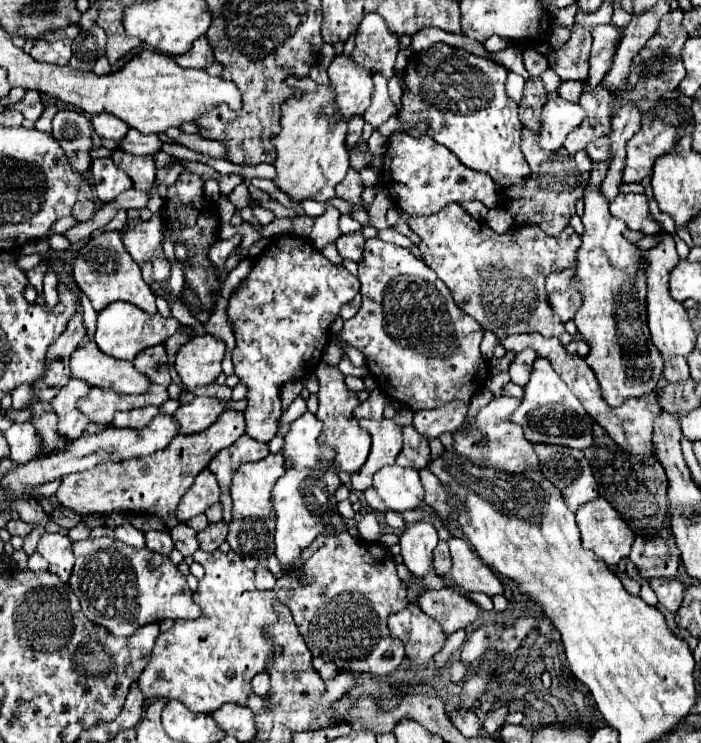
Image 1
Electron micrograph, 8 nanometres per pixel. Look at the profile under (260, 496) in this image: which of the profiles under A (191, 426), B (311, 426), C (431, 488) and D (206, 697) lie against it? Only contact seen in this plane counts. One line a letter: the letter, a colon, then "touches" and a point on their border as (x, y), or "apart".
A: apart
B: touches (283, 460)
C: apart
D: touches (236, 552)

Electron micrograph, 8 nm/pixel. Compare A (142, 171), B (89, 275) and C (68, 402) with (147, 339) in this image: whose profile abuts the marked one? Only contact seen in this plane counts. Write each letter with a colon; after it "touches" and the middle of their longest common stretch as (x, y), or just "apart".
A: apart
B: touches (131, 304)
C: apart

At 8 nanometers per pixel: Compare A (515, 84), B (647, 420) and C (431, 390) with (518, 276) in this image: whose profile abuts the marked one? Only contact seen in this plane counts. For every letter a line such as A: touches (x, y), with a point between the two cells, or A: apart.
A: apart
B: touches (534, 332)
C: touches (451, 295)

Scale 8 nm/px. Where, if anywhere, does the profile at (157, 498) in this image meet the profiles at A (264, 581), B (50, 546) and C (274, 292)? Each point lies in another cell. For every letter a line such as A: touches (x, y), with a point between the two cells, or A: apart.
A: apart
B: apart
C: touches (245, 423)

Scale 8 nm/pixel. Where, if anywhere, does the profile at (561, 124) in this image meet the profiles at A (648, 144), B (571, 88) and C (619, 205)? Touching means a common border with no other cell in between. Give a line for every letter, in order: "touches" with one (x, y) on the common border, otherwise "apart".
A: apart
B: touches (568, 100)
C: apart

